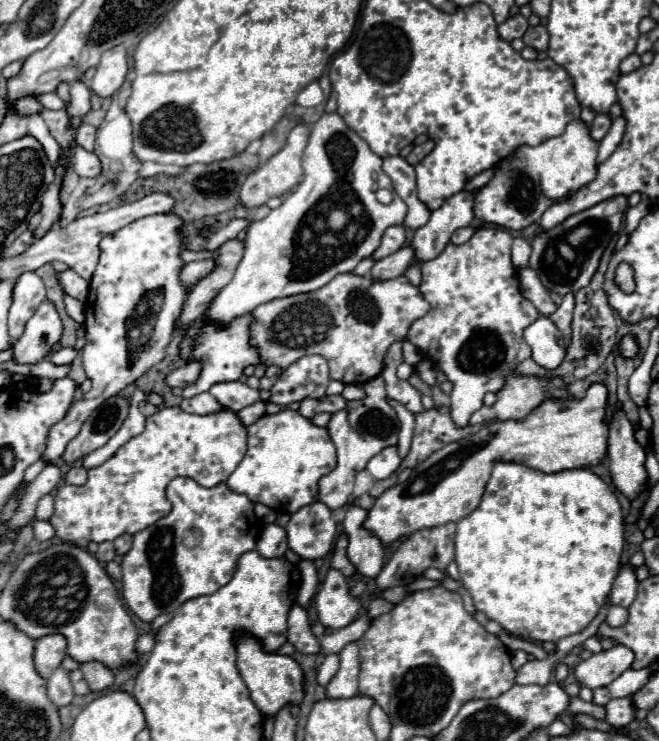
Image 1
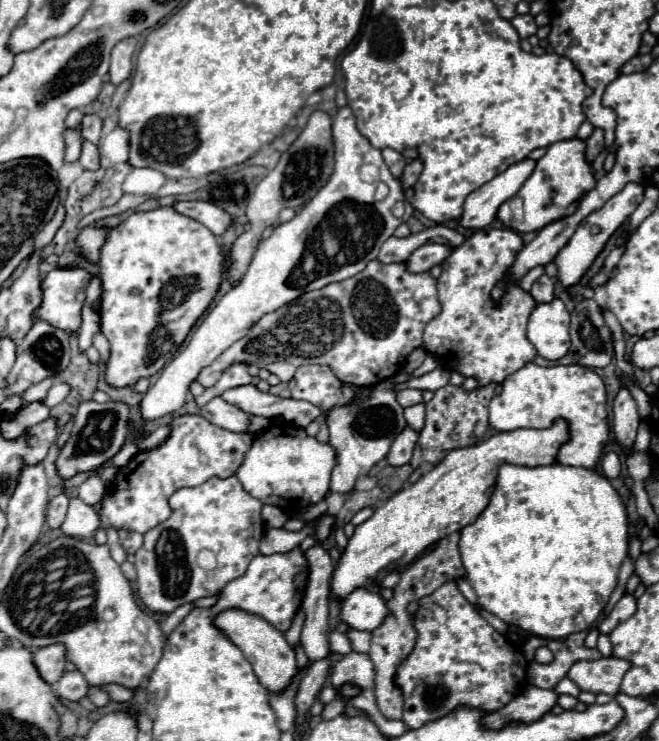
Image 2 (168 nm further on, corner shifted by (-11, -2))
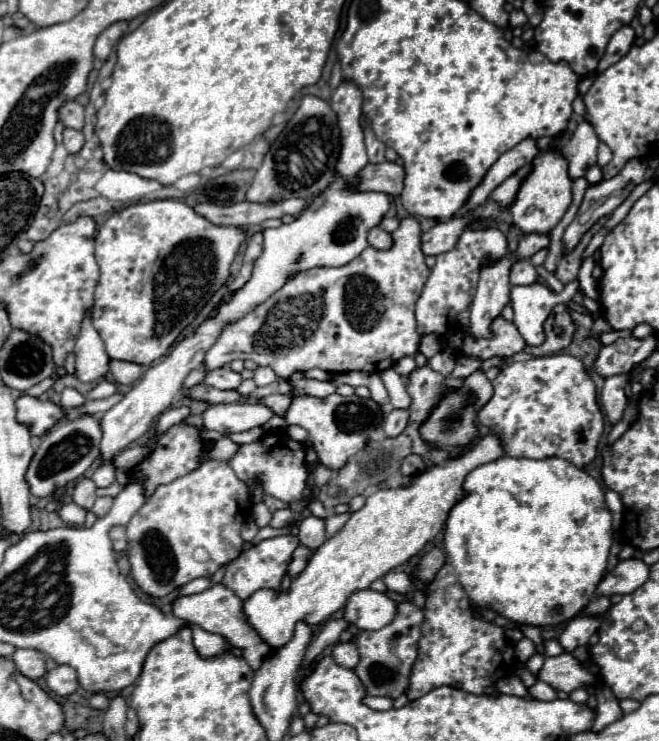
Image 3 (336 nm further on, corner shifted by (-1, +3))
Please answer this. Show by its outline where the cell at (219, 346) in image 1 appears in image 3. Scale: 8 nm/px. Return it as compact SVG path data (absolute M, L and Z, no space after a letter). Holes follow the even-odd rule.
M220 367L220 369L210 371L206 375L204 383L212 385L216 389L222 389L222 391L232 391L232 389L238 389L238 385L242 383L242 377L240 377L240 373L234 373L228 367Z

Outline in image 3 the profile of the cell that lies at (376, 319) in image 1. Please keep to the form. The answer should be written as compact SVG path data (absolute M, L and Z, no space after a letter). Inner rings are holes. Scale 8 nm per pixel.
M404 217L400 227L392 233L390 249L366 247L360 257L342 267L318 267L290 277L278 293L270 295L246 317L226 325L218 341L210 347L204 357L204 369L218 369L234 359L254 359L258 365L270 365L278 377L288 379L296 371L322 369L328 373L346 373L346 371L366 371L382 373L392 367L402 357L414 357L418 353L420 333L416 331L416 299L430 275L430 269L424 263L424 253L420 247L420 223L416 217Z

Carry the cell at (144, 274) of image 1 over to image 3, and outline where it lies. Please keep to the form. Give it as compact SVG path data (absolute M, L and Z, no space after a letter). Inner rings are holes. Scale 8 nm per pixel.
M176 199L136 203L112 213L96 235L100 281L94 293L92 325L100 333L112 359L150 365L162 359L178 335L194 321L206 301L228 281L230 265L246 241L246 231L232 225L214 225L190 205Z

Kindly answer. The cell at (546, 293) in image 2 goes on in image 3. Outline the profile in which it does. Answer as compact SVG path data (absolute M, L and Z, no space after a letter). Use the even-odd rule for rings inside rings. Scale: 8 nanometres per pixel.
M520 259L510 267L510 283L512 285L530 285L536 281L536 269L528 259Z

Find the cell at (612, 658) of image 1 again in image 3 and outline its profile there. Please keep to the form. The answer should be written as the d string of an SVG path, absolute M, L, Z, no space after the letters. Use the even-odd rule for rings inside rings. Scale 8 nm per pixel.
M562 653L556 657L544 657L544 665L538 671L538 679L548 683L556 691L572 693L578 687L594 683L598 677L598 667L588 661L580 663L570 653Z

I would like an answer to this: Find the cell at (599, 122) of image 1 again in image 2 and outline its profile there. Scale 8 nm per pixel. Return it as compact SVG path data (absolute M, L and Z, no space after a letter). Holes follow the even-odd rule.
M594 130L586 140L586 158L592 162L604 150L604 130Z

